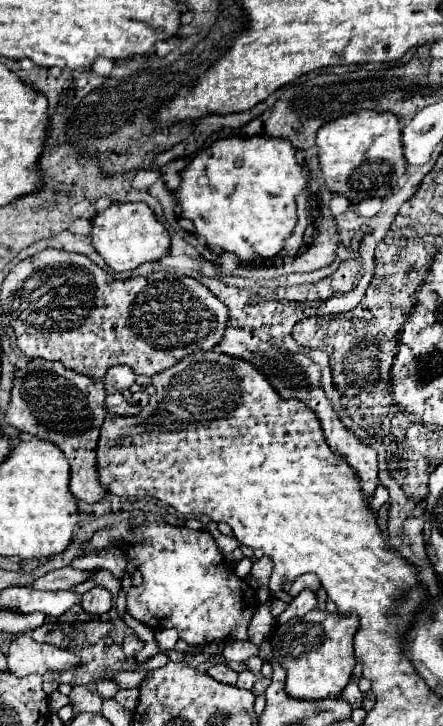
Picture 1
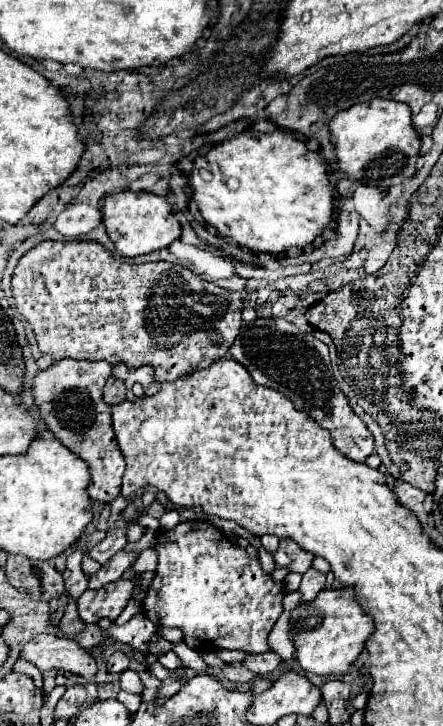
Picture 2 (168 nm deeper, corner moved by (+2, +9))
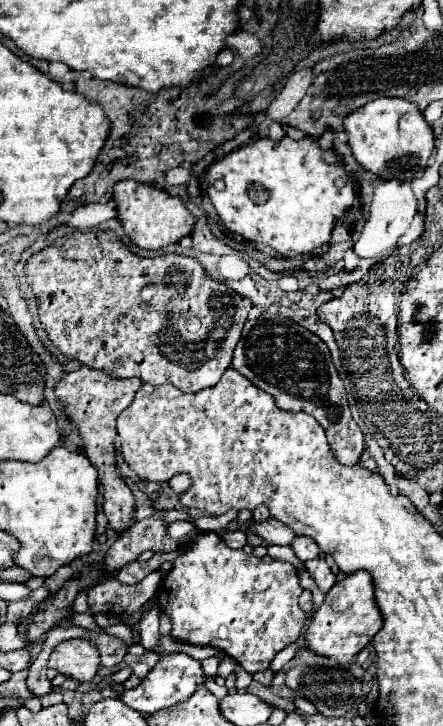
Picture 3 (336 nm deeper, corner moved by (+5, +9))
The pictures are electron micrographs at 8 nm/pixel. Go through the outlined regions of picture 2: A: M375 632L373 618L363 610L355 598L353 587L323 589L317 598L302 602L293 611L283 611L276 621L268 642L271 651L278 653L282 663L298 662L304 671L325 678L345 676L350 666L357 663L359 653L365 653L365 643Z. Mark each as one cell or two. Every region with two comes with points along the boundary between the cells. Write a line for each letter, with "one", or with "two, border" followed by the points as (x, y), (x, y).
A: two, border (290, 611), (291, 638), (295, 650), (295, 661)

